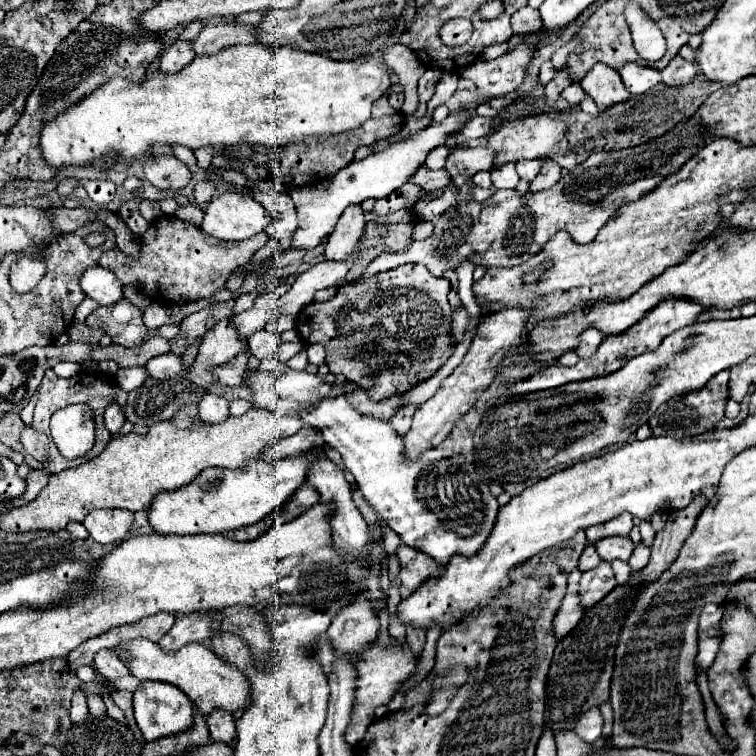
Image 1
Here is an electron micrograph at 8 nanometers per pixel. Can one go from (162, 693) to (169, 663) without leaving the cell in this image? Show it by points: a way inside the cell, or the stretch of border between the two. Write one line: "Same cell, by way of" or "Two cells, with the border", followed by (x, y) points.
Two cells, with the border (141, 681), (159, 681), (173, 684), (173, 686), (180, 688), (180, 691), (183, 691), (185, 694), (187, 694), (188, 699), (192, 700), (194, 707)

